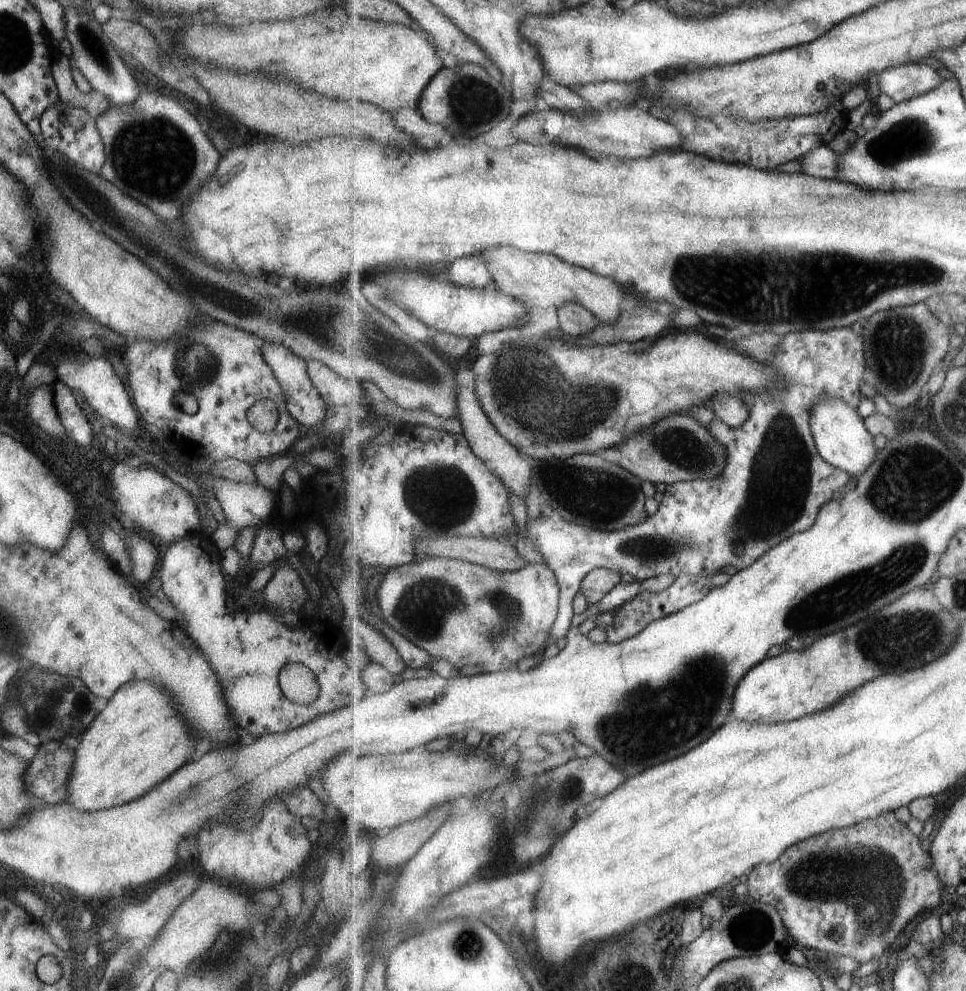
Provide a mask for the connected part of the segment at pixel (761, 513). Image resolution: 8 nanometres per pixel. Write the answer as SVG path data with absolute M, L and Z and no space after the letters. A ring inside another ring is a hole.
M851 327L786 334L776 358L769 364L786 374L786 394L782 398L774 398L770 394L746 392L742 396L752 412L752 418L744 426L734 428L720 418L708 426L714 438L718 438L718 442L730 450L730 464L718 478L667 485L660 510L646 522L624 530L596 530L578 526L557 515L545 516L542 512L534 521L527 523L526 532L516 526L512 532L500 536L500 541L510 540L515 546L524 538L533 541L546 563L556 571L562 585L562 598L561 614L554 626L554 643L562 636L569 636L574 620L574 598L582 589L585 576L594 569L607 568L620 574L628 572L640 582L663 574L674 574L676 578L684 574L711 577L720 574L720 570L726 566L736 566L741 571L756 564L764 554L780 546L787 538L814 528L822 509L844 492L851 474L830 464L821 454L812 427L814 404L822 398L842 398L857 410L863 397L860 386L866 382L866 369L869 368L864 334L856 334ZM736 541L743 543L737 551L734 549Z

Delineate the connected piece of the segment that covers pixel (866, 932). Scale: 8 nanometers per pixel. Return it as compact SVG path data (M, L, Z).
M894 812L882 814L880 818L868 819L851 826L850 828L841 828L840 830L830 830L826 834L808 838L804 842L800 842L798 846L794 845L789 848L780 860L774 864L759 864L754 868L747 879L750 885L750 895L761 903L770 903L778 908L778 912L782 914L782 918L786 923L786 928L790 930L791 937L799 944L805 947L818 949L834 956L852 956L854 960L858 960L860 964L870 962L873 958L878 958L884 954L884 951L894 943L898 934L906 928L906 924L916 918L920 912L931 910L940 906L942 902L942 885L943 882L939 877L939 873L935 868L935 862L931 850L928 852L922 848L922 839L910 828L908 824L898 820L898 816Z

